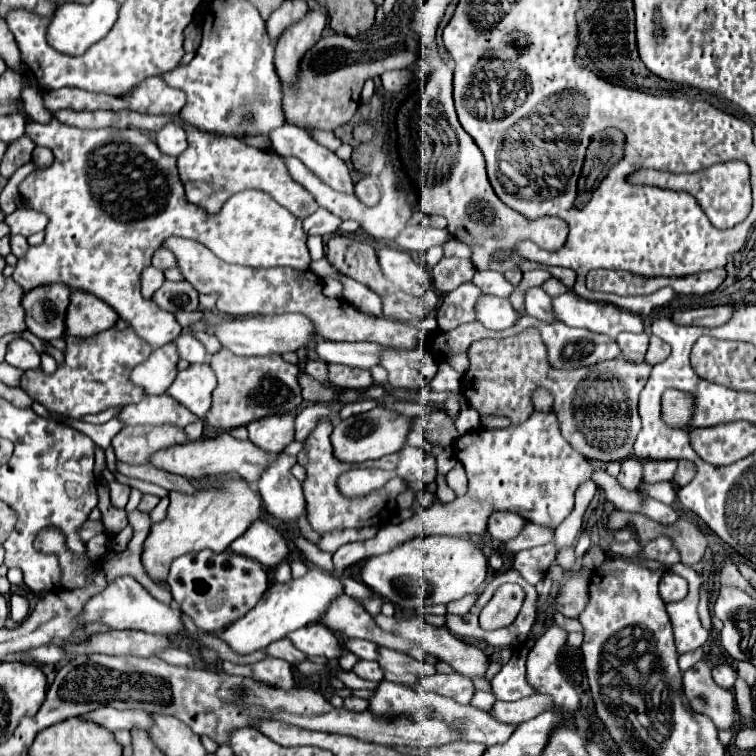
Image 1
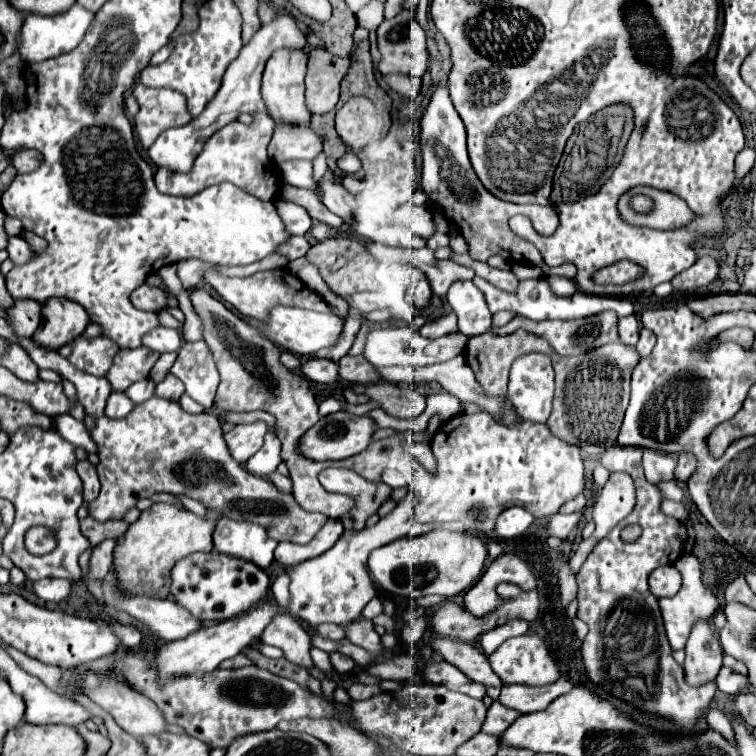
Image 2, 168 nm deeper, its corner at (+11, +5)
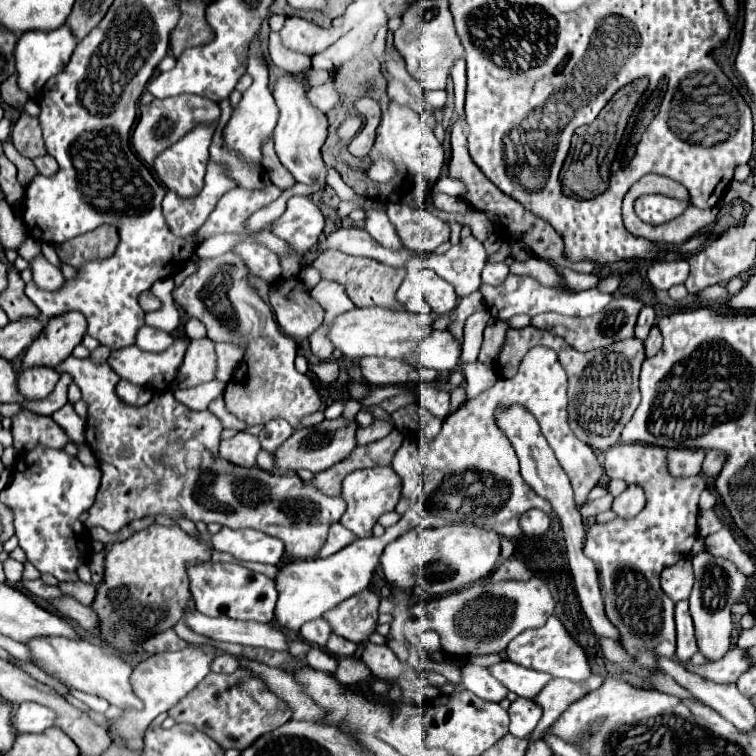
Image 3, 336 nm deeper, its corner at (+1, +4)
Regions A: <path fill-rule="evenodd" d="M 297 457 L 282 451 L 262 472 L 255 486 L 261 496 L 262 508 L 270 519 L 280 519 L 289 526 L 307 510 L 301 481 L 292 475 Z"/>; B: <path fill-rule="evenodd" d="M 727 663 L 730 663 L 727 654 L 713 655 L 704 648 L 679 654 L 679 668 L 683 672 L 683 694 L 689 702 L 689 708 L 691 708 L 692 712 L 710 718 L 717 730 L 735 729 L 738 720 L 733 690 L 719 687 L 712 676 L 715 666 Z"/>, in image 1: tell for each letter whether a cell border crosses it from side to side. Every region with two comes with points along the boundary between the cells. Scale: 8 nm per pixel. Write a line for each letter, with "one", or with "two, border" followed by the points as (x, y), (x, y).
A: one
B: two, border (706, 650), (702, 658), (683, 672)

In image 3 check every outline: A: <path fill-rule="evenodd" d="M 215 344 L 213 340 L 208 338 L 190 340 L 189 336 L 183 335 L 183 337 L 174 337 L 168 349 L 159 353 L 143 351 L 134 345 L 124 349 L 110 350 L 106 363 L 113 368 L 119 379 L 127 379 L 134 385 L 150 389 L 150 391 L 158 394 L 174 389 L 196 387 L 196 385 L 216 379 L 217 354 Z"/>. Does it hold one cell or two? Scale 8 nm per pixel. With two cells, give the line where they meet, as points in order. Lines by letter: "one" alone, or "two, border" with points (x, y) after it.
A: two, border (190, 340), (171, 385), (172, 389)

